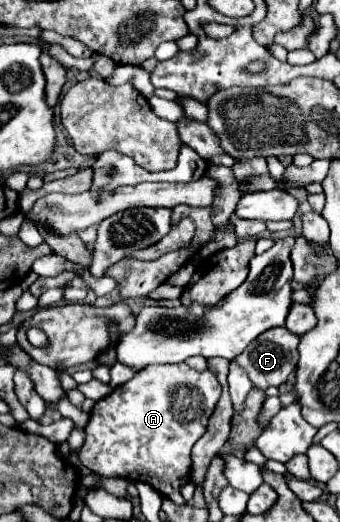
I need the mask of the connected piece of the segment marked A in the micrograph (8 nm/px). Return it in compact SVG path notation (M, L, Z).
M186 363L178 365L148 365L138 371L128 383L116 387L108 397L100 399L92 413L90 421L84 427L86 441L80 451L82 465L102 477L124 477L130 481L142 481L158 489L160 495L166 495L176 505L184 505L180 489L188 483L190 477L190 451L194 443L204 435L208 417L214 413L222 387L212 371L194 371Z

